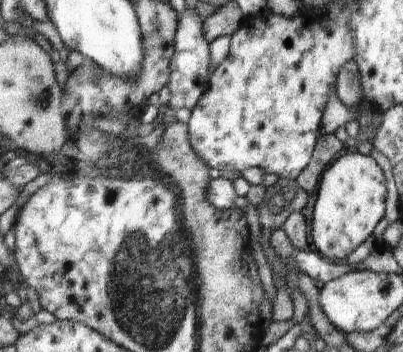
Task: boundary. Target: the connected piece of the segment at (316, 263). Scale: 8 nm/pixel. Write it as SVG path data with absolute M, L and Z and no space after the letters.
M313 247L309 251L302 251L295 248L293 258L297 262L297 266L313 278L313 280L321 280L321 282L329 282L334 278L353 271L353 267L346 262L333 262L323 257Z

